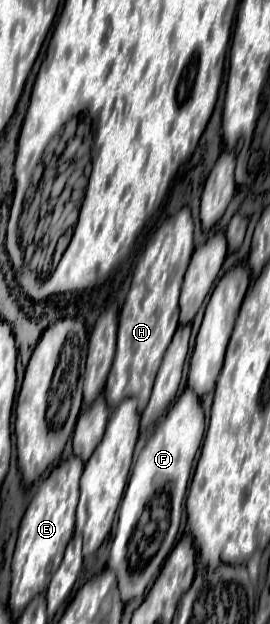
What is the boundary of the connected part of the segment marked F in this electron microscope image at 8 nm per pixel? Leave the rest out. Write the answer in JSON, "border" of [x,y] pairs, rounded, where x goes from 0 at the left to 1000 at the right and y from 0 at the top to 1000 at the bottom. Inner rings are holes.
{"border":[[[685,625],[663,641],[626,654],[626,660],[611,663],[611,670],[581,679],[581,686],[567,689],[544,715],[522,724],[522,737],[500,740],[485,766],[478,766],[478,779],[463,785],[456,804],[441,811],[441,843],[419,862],[419,875],[411,875],[411,888],[404,888],[404,901],[396,907],[433,920],[441,939],[448,939],[448,955],[456,965],[478,965],[500,955],[522,955],[559,942],[559,936],[581,929],[626,885],[641,881],[648,869],[656,869],[656,853],[663,853],[663,840],[670,840],[670,811],[678,811],[678,798],[685,798],[685,785],[700,776],[700,763],[707,763],[707,750],[715,750],[715,737],[730,731],[730,721],[744,715],[752,705],[752,692],[759,692],[759,667],[752,667],[752,654],[744,644],[730,638],[730,631],[715,625]],[[611,779],[633,779],[633,792],[641,795],[641,824],[633,824],[633,843],[619,849],[619,859],[589,878],[589,885],[574,888],[574,894],[530,910],[493,910],[470,901],[470,878],[478,878],[478,865],[493,859],[493,849],[507,846],[507,837],[537,817],[537,811],[552,808],[559,798],[574,798],[589,788],[604,788]]]}

